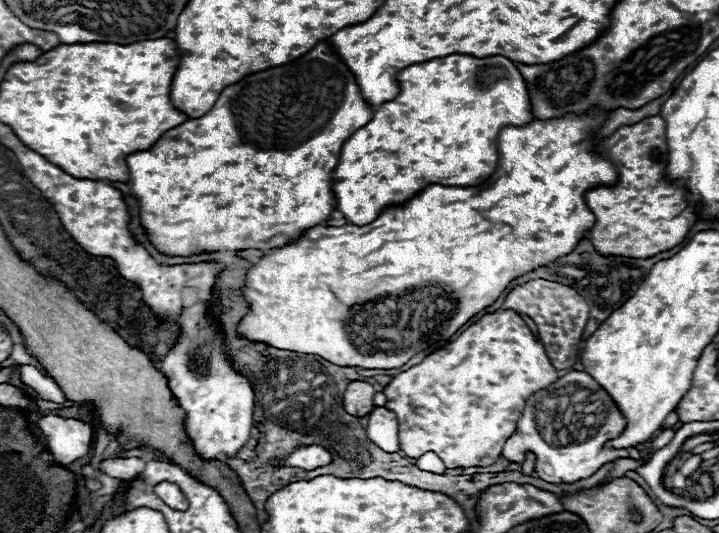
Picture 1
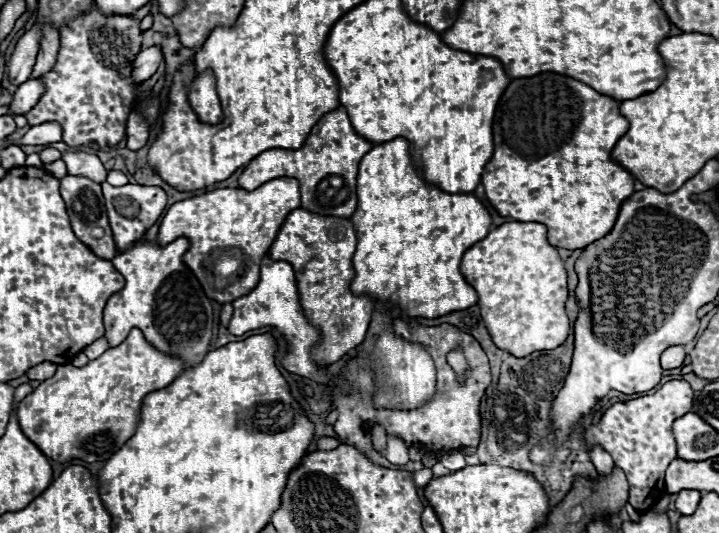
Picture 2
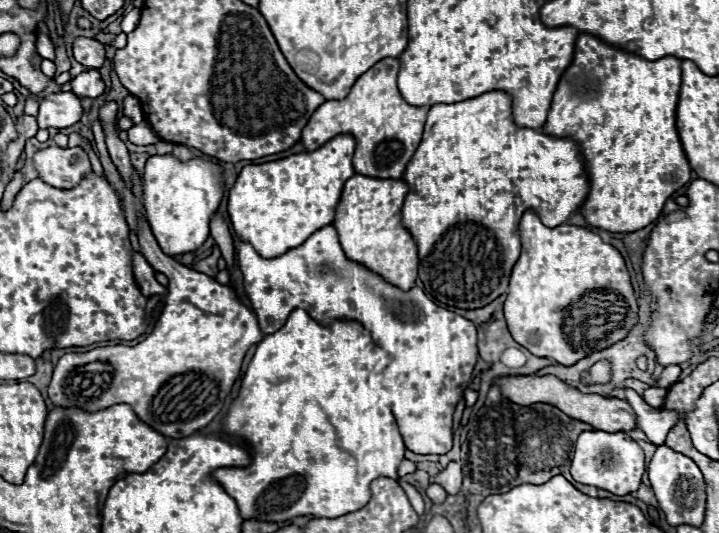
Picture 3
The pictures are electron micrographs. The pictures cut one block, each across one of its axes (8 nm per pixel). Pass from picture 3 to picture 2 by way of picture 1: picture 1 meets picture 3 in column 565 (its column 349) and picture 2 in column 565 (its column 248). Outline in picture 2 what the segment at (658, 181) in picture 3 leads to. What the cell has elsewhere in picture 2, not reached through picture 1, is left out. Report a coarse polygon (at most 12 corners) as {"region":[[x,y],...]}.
{"region":[[514,78],[482,174],[502,216],[584,250],[634,194],[618,100]]}

